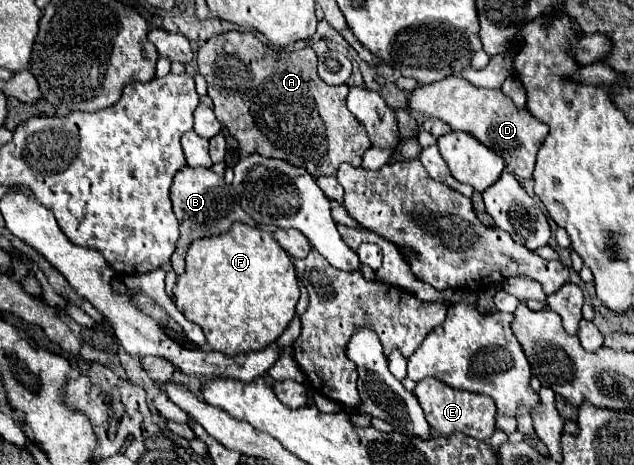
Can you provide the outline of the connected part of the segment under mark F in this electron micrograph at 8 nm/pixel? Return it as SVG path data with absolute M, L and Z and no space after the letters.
M235 223L227 233L203 237L191 243L185 257L185 273L177 277L173 299L177 309L193 323L197 323L211 349L237 355L247 351L261 351L275 343L295 317L295 305L299 299L299 285L295 267L287 251L275 245L273 235L259 231L247 223Z

